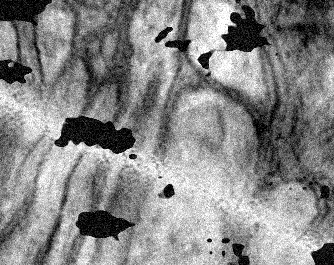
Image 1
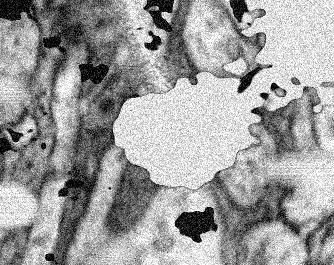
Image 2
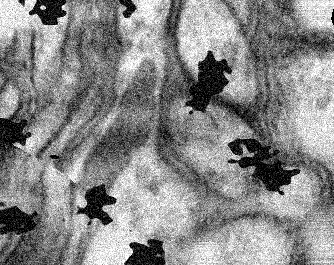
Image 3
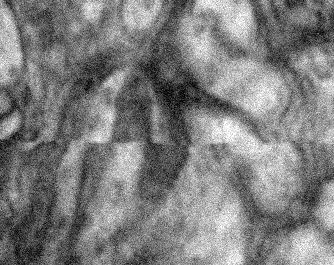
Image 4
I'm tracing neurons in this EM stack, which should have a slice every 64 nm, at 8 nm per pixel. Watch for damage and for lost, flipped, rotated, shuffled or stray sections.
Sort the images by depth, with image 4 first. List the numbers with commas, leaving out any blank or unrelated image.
4, 2, 3, 1

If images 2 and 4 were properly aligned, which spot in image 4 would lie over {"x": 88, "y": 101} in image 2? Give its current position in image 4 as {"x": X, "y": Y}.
{"x": 72, "y": 84}

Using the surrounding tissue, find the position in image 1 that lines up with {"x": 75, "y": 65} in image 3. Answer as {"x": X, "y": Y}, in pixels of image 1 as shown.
{"x": 82, "y": 76}

